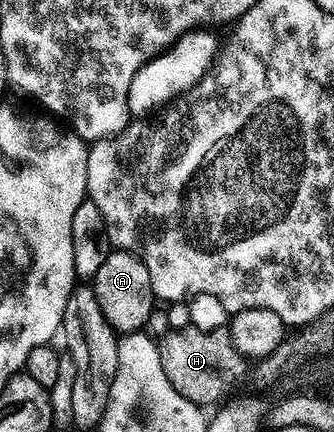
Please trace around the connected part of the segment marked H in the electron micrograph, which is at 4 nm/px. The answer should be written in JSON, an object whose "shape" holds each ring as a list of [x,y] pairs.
{"shape":[[[194,324],[165,331],[158,342],[160,361],[176,391],[193,403],[206,405],[219,400],[240,378],[246,376],[246,358],[232,343],[226,326],[201,330]]]}

